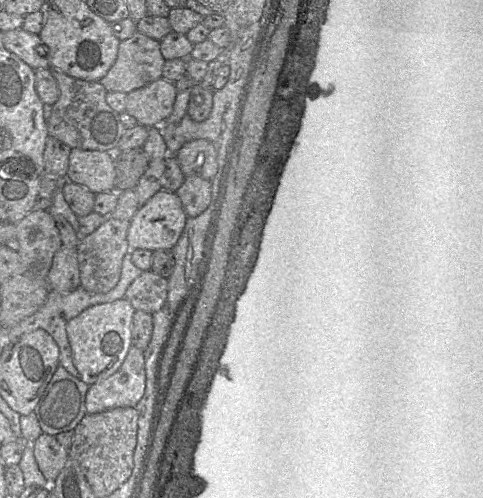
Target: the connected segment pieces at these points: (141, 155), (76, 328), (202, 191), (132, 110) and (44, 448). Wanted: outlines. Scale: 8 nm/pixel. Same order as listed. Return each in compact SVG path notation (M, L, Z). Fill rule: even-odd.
M141 148L116 151L114 155L115 192L134 190L149 166L149 158Z
M126 299L98 304L84 310L66 325L73 364L88 386L114 374L122 365L132 346L131 322L135 309Z
M186 176L183 184L176 191L182 208L188 218L203 213L211 199L211 180L199 176Z
M160 78L142 88L128 93L126 97L126 112L136 119L138 125L148 129L159 127L171 115L175 99L175 84L164 78Z
M46 434L33 442L33 453L40 472L48 481L56 479L68 460L68 450L55 437Z

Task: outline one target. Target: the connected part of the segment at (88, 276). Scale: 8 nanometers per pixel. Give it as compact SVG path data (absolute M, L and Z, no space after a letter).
M107 217L93 233L81 238L76 248L80 273L80 286L91 293L106 293L113 289L121 275L122 262L131 251L127 242L129 221Z

